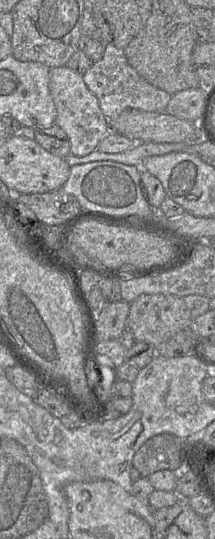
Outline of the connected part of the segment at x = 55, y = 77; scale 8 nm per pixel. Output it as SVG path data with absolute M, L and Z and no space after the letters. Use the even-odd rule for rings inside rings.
M66 65L50 68L49 90L57 110L55 124L68 136L71 154L83 157L96 150L99 142L111 131L111 125L110 121L101 111L97 97L85 84L83 75Z

